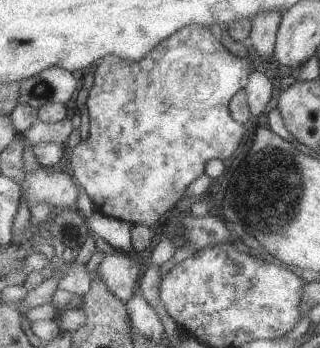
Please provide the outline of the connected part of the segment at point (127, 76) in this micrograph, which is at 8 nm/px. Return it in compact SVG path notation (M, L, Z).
M190 26L186 30L180 30L180 34L174 34L172 38L164 40L160 46L156 46L156 50L152 50L152 54L148 54L148 58L142 58L138 62L128 62L128 60L122 60L122 58L116 58L116 56L108 56L108 58L102 58L95 65L94 82L89 89L89 96L86 100L90 123L88 138L79 142L73 148L69 157L75 179L80 182L82 189L89 195L94 204L94 209L100 210L106 216L118 218L118 220L128 220L128 222L136 225L152 226L158 220L164 220L167 213L174 209L178 200L182 199L182 196L186 194L186 188L196 178L206 174L204 168L206 168L208 160L216 158L223 161L235 156L234 152L240 146L240 141L244 138L246 130L244 129L244 124L234 120L234 116L230 112L230 102L242 88L248 86L250 76L254 72L261 70L261 67L266 63L251 52L251 47L247 48L249 51L248 56L244 58L236 57L222 46L220 40L217 41L214 38L210 28Z

